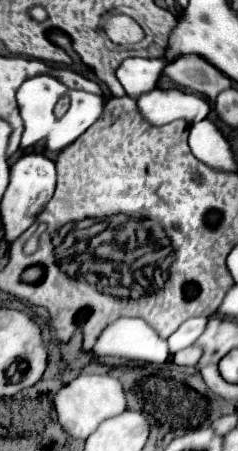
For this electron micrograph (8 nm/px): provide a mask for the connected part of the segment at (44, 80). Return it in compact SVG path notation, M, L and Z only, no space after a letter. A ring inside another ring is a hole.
M40 74L34 78L28 78L20 88L18 88L18 108L22 108L20 116L24 120L24 134L22 134L22 148L34 146L38 140L46 138L46 148L48 150L56 150L60 152L64 146L72 144L78 136L82 136L96 120L100 120L100 116L106 110L106 98L100 94L90 94L84 90L72 90L66 84L62 84L58 78L50 76L50 74ZM68 96L70 98L70 110L66 112L64 118L56 118L54 116L54 106L56 102Z

